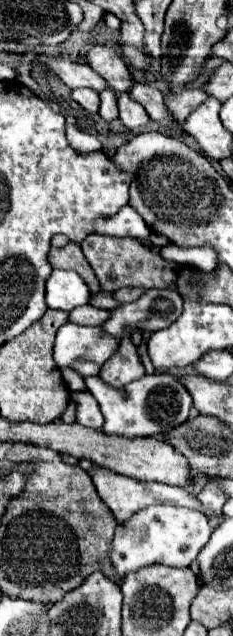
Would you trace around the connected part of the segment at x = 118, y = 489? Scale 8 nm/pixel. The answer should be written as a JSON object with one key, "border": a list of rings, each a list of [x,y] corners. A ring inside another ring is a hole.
{"border":[[[95,468],[91,472],[93,484],[97,488],[97,494],[101,496],[101,500],[109,506],[109,510],[115,514],[117,522],[125,522],[129,516],[133,516],[137,510],[147,508],[151,504],[169,504],[169,506],[185,506],[191,510],[201,510],[203,512],[203,504],[199,502],[199,498],[195,494],[191,494],[187,488],[177,488],[177,486],[167,486],[167,484],[157,484],[157,482],[137,482],[133,478],[115,474],[111,470],[103,470],[103,468]]]}

